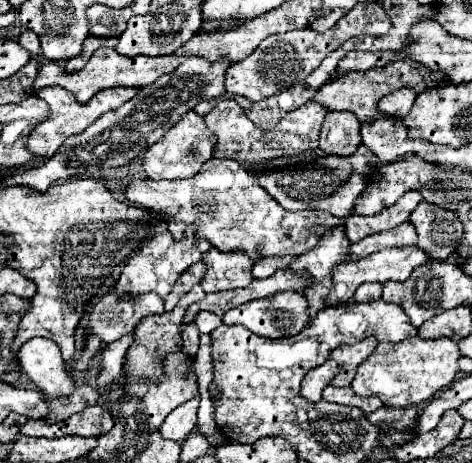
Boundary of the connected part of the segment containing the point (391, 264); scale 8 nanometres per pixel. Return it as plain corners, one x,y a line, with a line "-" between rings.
408,246
408,248
392,248
392,250
380,250
364,260
358,260
358,262
352,262
350,258
346,262
342,262
340,266
336,266
332,270
332,288
328,292
328,296
324,298
324,302
328,306
332,304
346,304
352,300
354,296
354,290
364,284
364,282
388,282
388,280
394,280
394,282
404,282
410,272
424,264
424,262
430,262
430,258
418,248
418,246

